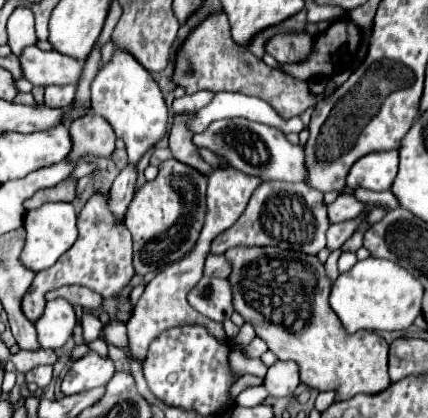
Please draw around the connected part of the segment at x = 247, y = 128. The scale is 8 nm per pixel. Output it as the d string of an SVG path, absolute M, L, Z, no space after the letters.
M243 117L235 119L221 119L211 123L203 133L193 137L197 147L211 149L213 153L221 155L229 165L237 167L239 171L247 171L249 175L259 175L265 181L305 181L305 155L301 145L291 145L285 135L271 127L257 121L249 121Z

